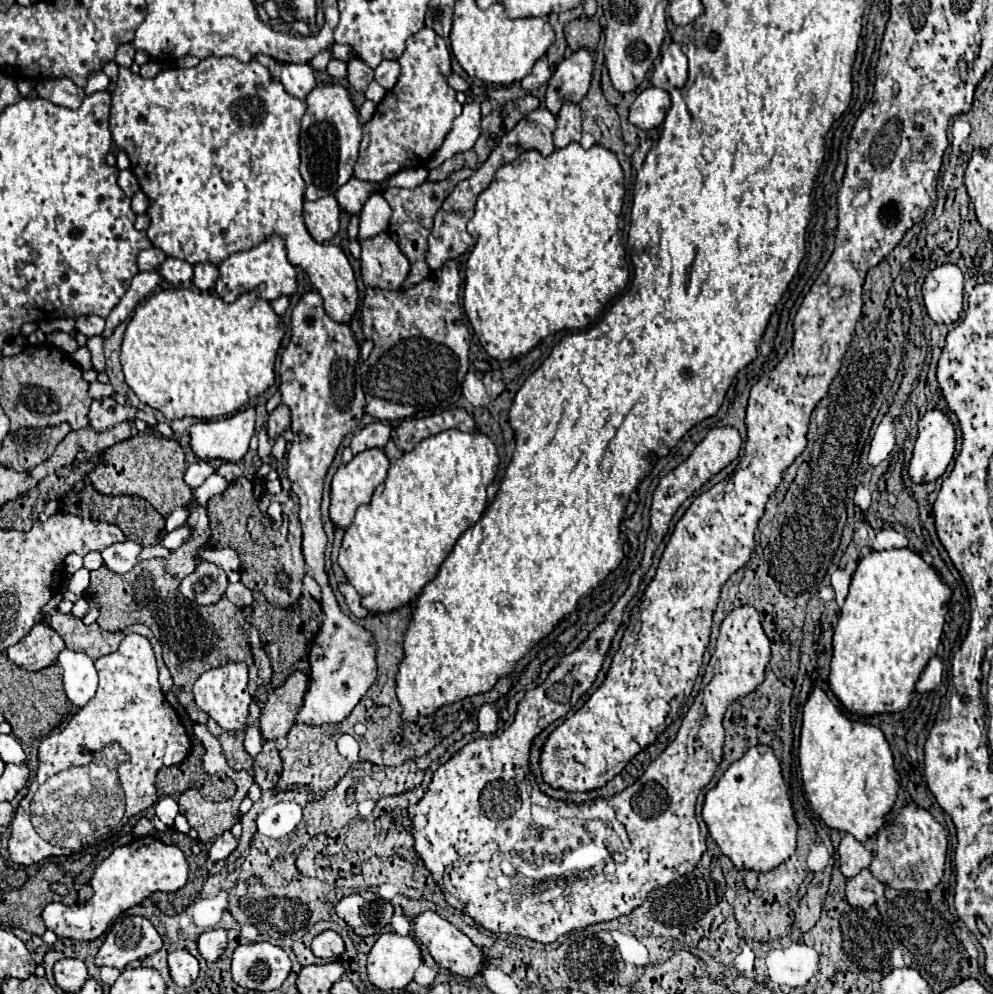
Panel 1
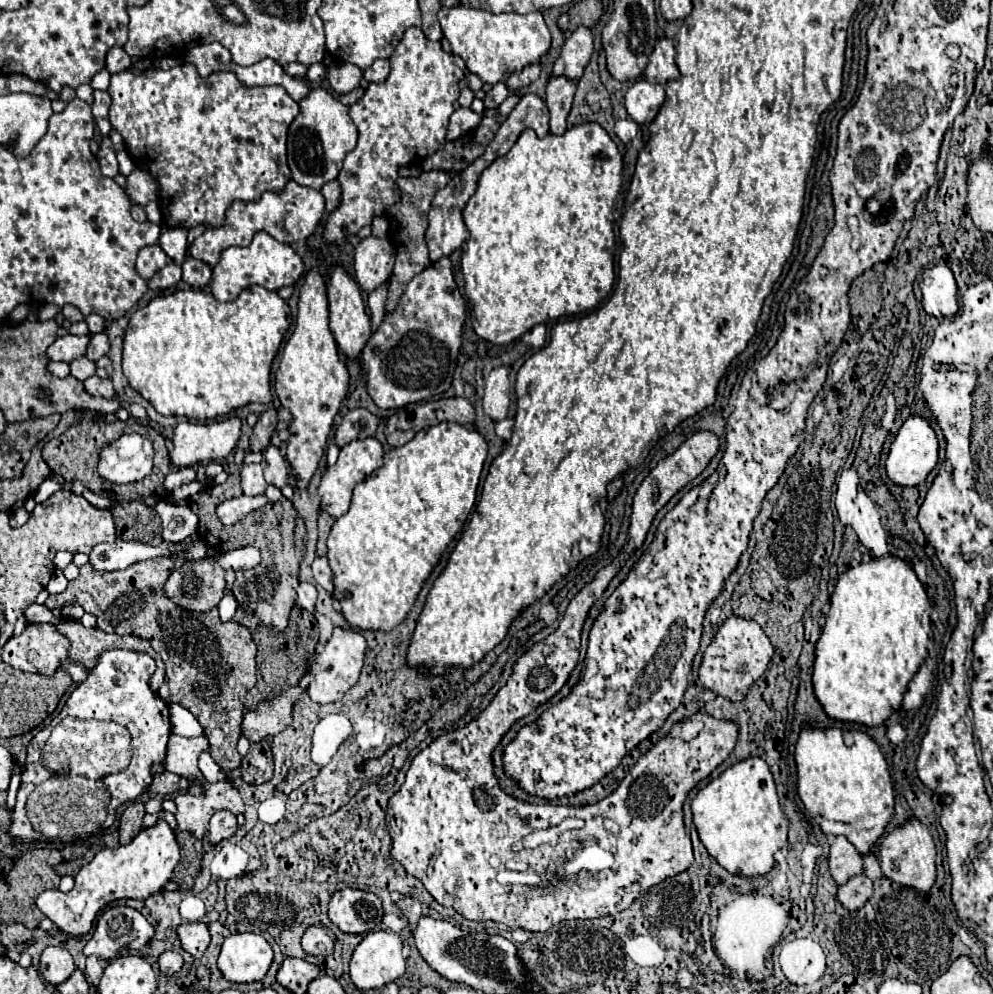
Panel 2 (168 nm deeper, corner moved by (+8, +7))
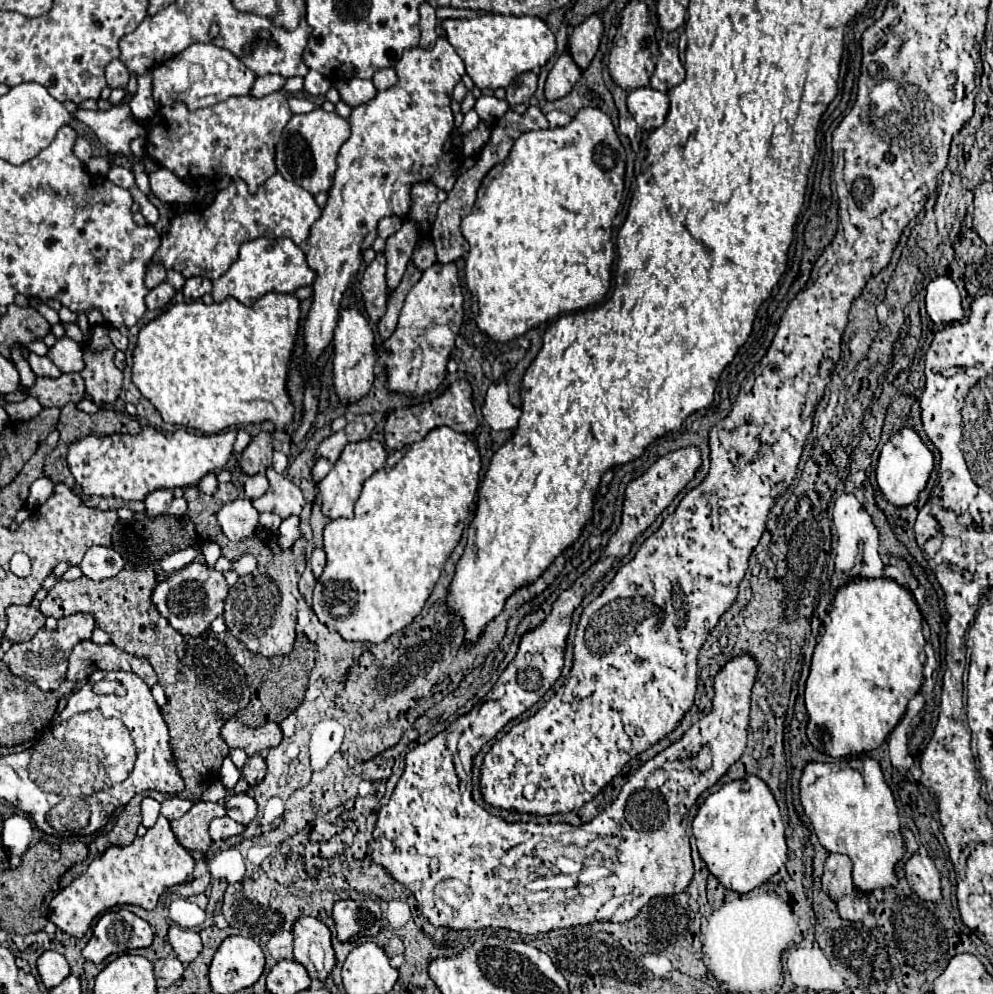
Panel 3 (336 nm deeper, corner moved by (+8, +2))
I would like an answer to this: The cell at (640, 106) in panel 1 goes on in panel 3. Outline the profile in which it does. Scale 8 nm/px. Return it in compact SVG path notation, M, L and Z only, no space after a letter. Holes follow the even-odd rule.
M638 88L628 96L628 110L642 130L656 130L664 124L668 114L668 96L654 88Z

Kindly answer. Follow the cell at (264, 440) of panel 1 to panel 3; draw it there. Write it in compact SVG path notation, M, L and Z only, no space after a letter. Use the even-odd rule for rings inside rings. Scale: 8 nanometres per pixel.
M264 474L248 476L246 482L244 482L244 494L246 494L246 498L250 498L250 500L260 498L266 490L268 490L268 480L266 480Z

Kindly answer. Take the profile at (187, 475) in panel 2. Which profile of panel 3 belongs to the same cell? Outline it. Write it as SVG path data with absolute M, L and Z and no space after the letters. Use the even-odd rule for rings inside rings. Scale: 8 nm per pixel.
M154 490L144 498L144 504L146 504L144 514L148 518L162 516L162 514L166 514L170 502L172 502L172 490Z

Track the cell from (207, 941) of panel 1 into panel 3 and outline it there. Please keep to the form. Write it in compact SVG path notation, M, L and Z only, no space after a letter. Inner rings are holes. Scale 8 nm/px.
M174 924L168 930L168 942L170 942L176 958L182 964L190 964L202 950L202 940L200 940L198 932L186 930L186 928L180 928Z

